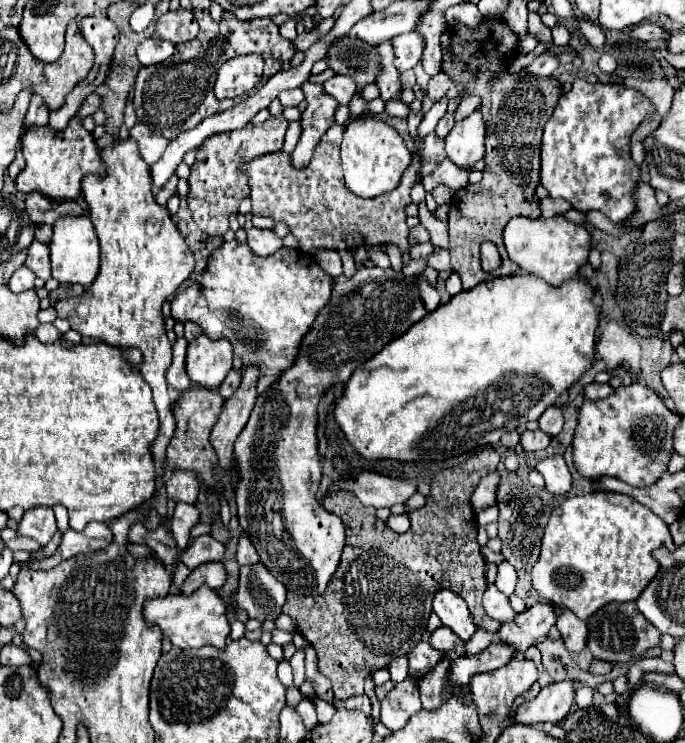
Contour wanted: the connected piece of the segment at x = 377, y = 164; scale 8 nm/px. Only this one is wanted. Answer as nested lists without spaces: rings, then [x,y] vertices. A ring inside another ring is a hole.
[[[370,115],[354,119],[344,129],[344,141],[340,149],[342,149],[340,155],[342,155],[342,171],[346,187],[360,197],[376,197],[396,189],[412,157],[398,131],[394,131],[388,123]]]

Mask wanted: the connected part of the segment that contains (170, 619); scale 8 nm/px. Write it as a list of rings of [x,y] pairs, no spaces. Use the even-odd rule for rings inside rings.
[[[200,587],[192,595],[176,593],[150,599],[144,603],[144,619],[148,621],[150,627],[154,625],[160,627],[162,635],[166,635],[172,641],[172,645],[180,649],[204,647],[204,645],[214,645],[218,649],[224,649],[226,637],[230,633],[224,601],[210,587]]]

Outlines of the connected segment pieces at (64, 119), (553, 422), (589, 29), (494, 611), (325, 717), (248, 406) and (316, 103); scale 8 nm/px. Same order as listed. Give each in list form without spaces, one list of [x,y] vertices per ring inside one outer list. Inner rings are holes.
[[[90,15],[90,17],[80,19],[80,31],[94,49],[94,65],[92,65],[90,73],[84,77],[84,81],[80,81],[68,93],[64,105],[60,109],[50,111],[48,125],[56,127],[56,129],[62,129],[64,125],[68,125],[68,121],[76,115],[76,111],[78,111],[80,103],[86,99],[86,95],[94,93],[94,89],[104,83],[106,69],[114,55],[114,45],[118,43],[118,29],[108,17]]]
[[[552,407],[552,409],[548,409],[546,413],[544,413],[544,417],[540,417],[538,419],[538,423],[540,423],[540,429],[544,431],[544,433],[548,433],[548,435],[558,435],[560,431],[562,431],[562,427],[564,427],[564,413],[562,413],[562,409],[560,407]]]
[[[582,20],[579,27],[588,43],[590,43],[594,49],[602,49],[605,43],[605,35],[600,26],[595,26],[590,21]]]
[[[488,585],[486,593],[484,593],[484,609],[488,613],[488,617],[496,619],[496,621],[510,621],[516,613],[510,607],[508,597],[496,587],[496,585]]]
[[[316,699],[316,701],[314,701],[314,705],[316,705],[316,713],[318,713],[318,721],[322,721],[322,723],[330,721],[330,719],[332,719],[332,715],[336,713],[336,711],[334,711],[334,707],[332,707],[332,705],[328,703],[328,701]]]
[[[246,367],[240,387],[234,391],[234,395],[230,399],[226,399],[224,409],[218,417],[218,423],[214,425],[214,429],[210,433],[210,443],[224,469],[228,469],[232,465],[234,441],[236,441],[238,433],[244,429],[244,425],[248,423],[248,417],[256,405],[258,377],[260,377],[260,369]]]
[[[306,81],[300,85],[300,89],[304,91],[308,107],[300,119],[300,125],[302,125],[300,141],[296,149],[290,153],[290,161],[294,169],[308,167],[320,137],[326,133],[328,127],[334,125],[334,109],[338,107],[338,103],[332,101],[328,93],[324,93],[324,85],[320,83]]]

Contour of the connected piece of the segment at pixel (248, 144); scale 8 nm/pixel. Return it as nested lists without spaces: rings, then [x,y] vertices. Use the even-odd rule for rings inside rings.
[[[270,117],[260,125],[246,125],[232,133],[220,133],[218,137],[208,137],[208,141],[200,145],[196,153],[196,161],[190,167],[190,177],[188,177],[190,193],[186,201],[194,215],[196,225],[202,231],[218,237],[226,233],[228,215],[236,213],[240,201],[250,195],[248,177],[242,165],[248,161],[254,161],[256,157],[280,151],[286,129],[288,129],[288,121],[284,117]]]

